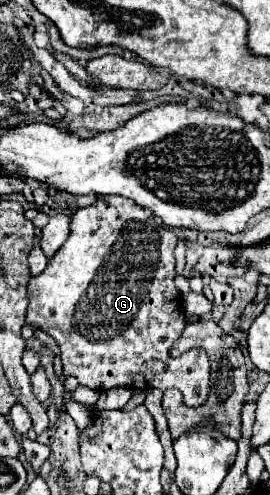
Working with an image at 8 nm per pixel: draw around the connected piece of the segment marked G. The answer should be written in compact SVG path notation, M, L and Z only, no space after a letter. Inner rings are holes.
M98 196L100 202L86 206L82 210L78 210L72 220L70 220L70 236L68 240L62 244L62 248L48 260L48 266L42 274L32 276L28 282L28 314L26 314L26 322L36 326L38 330L46 332L48 336L52 336L60 348L60 356L62 356L62 366L64 366L64 376L76 376L78 384L88 386L92 390L110 390L116 386L128 386L128 388L140 388L140 390L148 390L148 388L160 388L160 390L168 390L168 388L176 388L182 392L184 402L196 406L202 404L208 396L208 378L210 378L210 362L204 350L200 352L184 352L184 360L174 360L168 350L172 346L172 342L176 342L184 330L184 306L182 306L182 298L180 292L174 286L174 248L176 248L176 234L168 228L164 228L156 216L152 212L148 212L146 208L138 206L136 202L128 200L128 198L120 198L120 196Z

